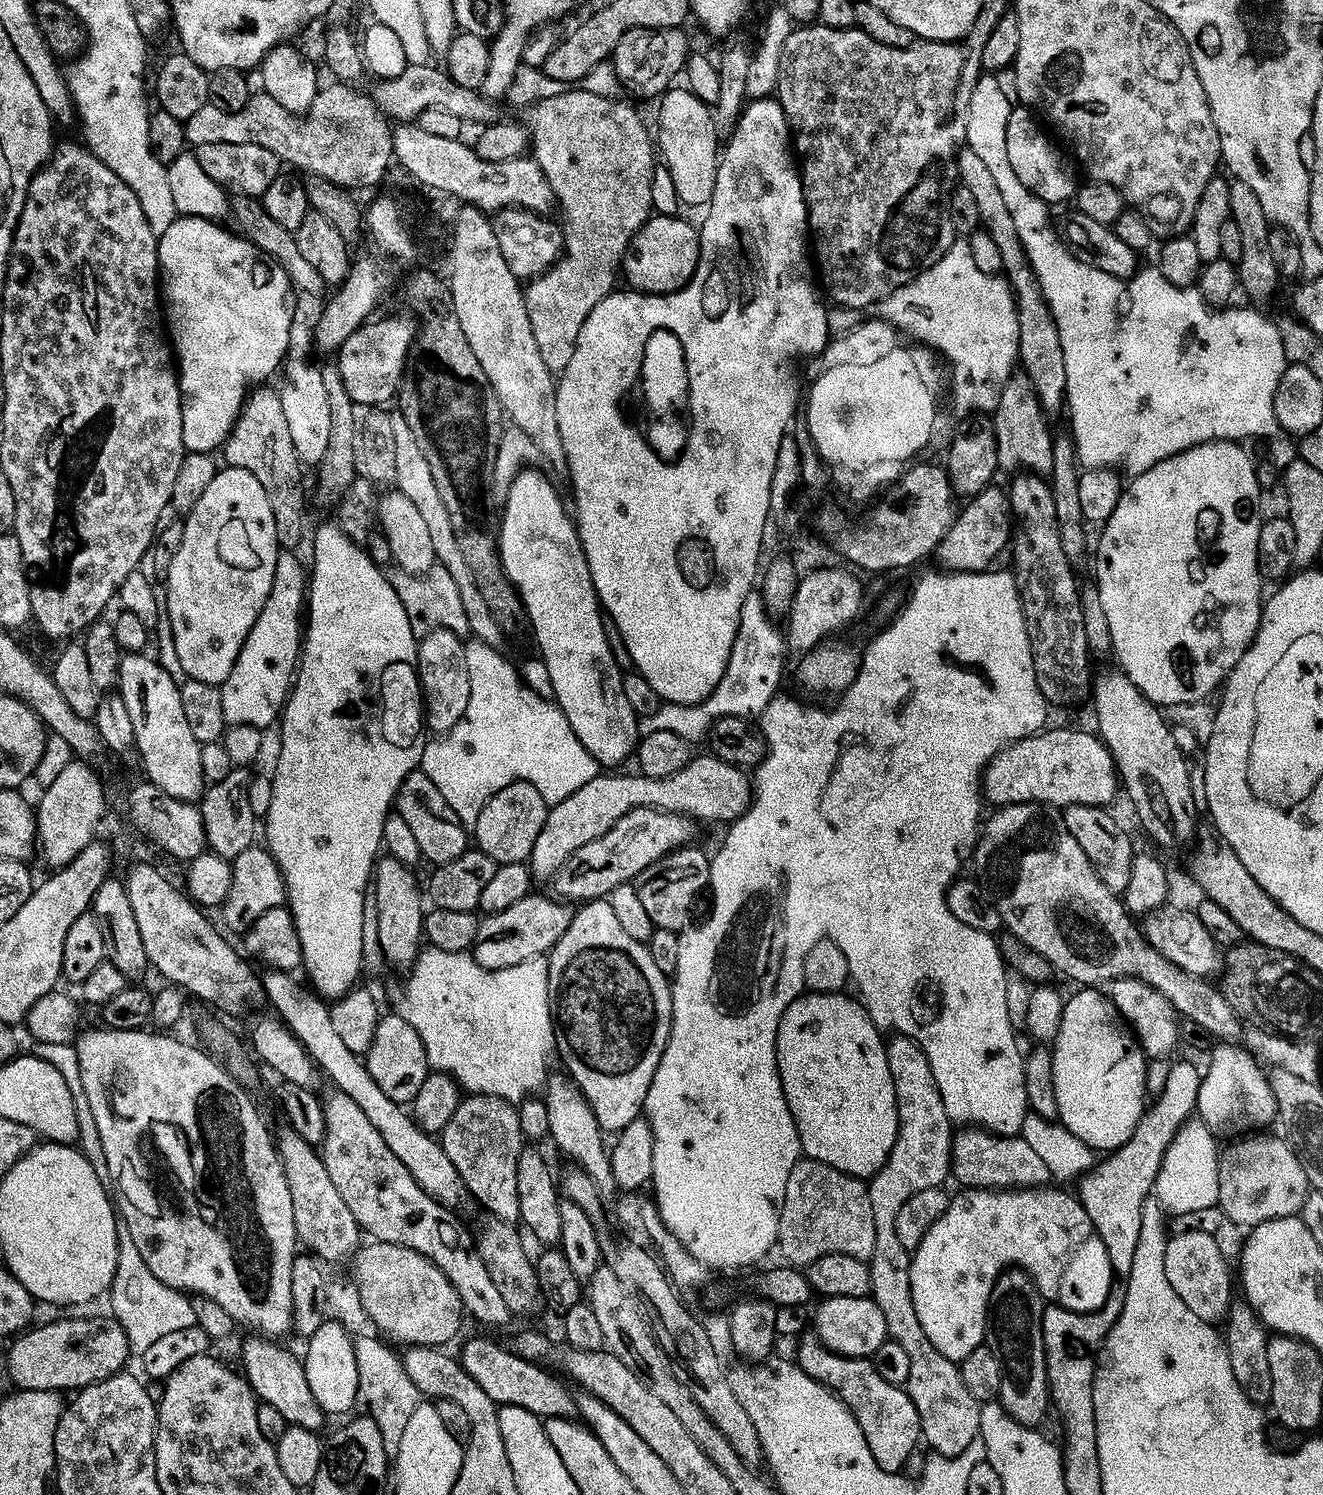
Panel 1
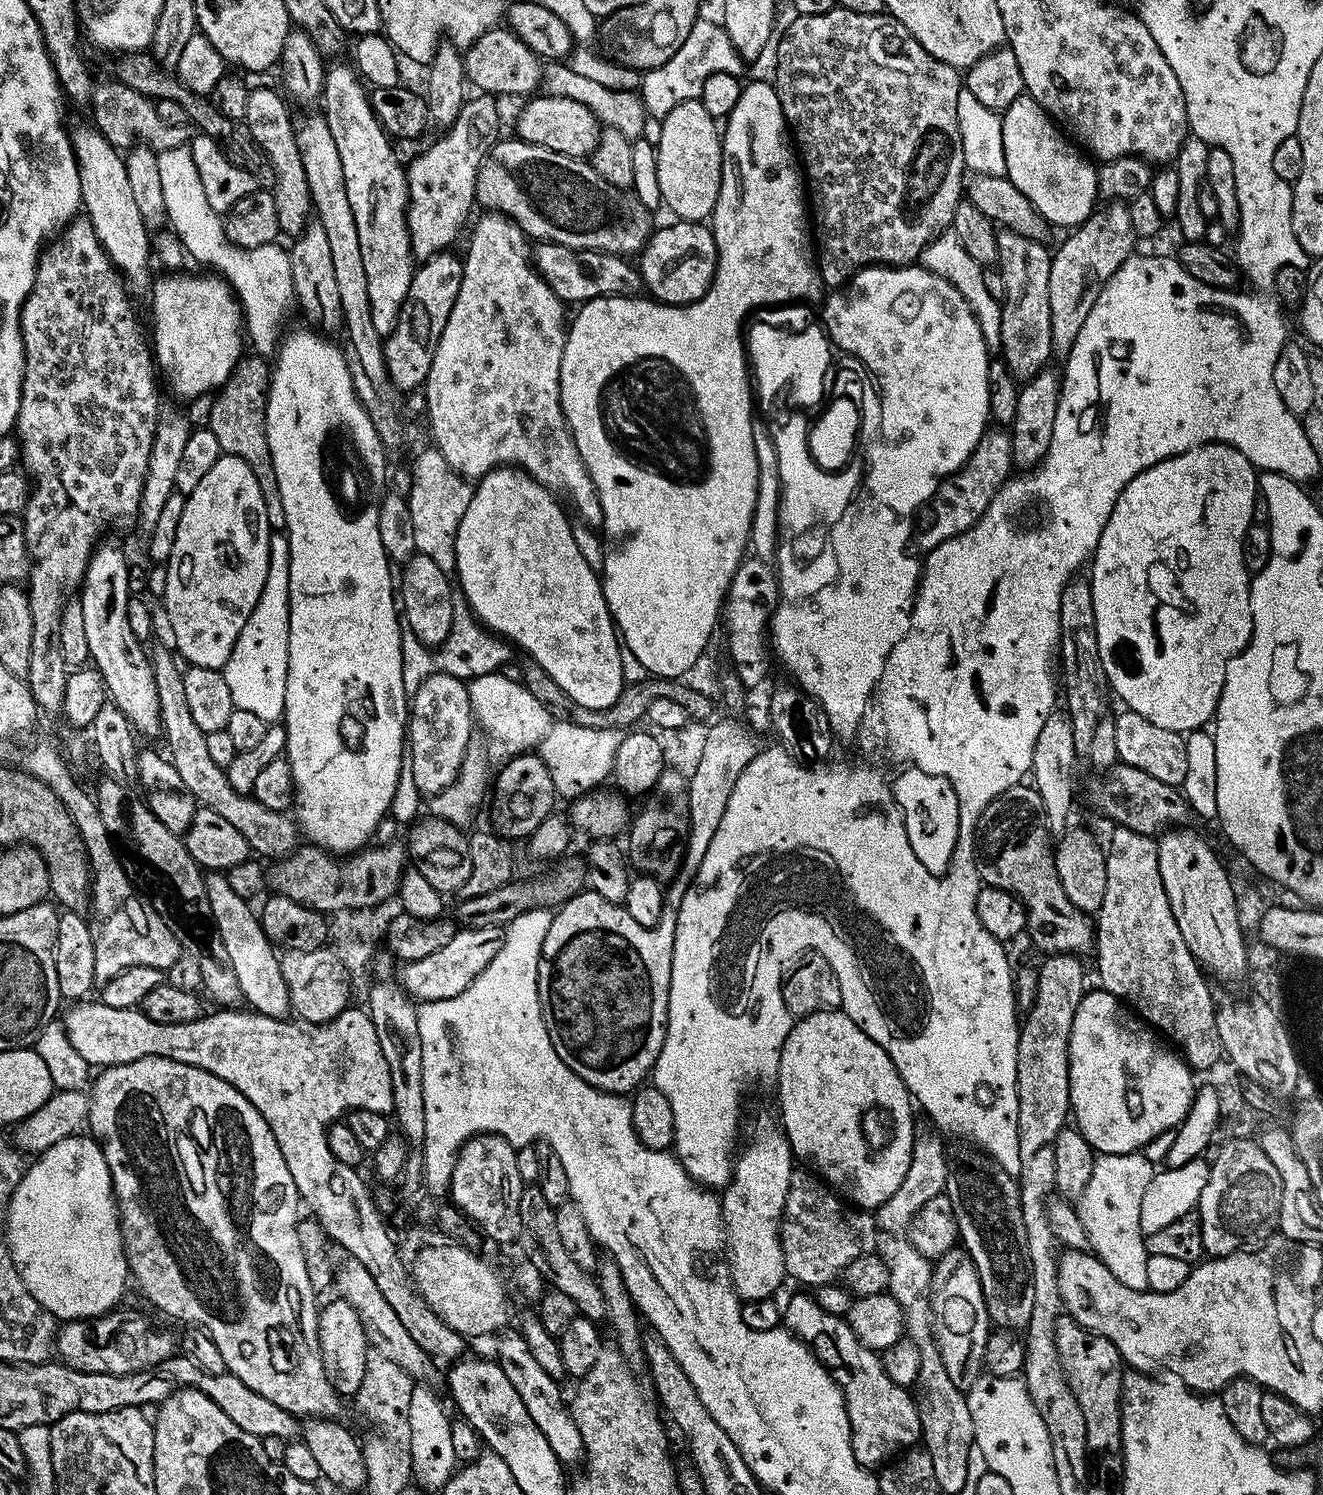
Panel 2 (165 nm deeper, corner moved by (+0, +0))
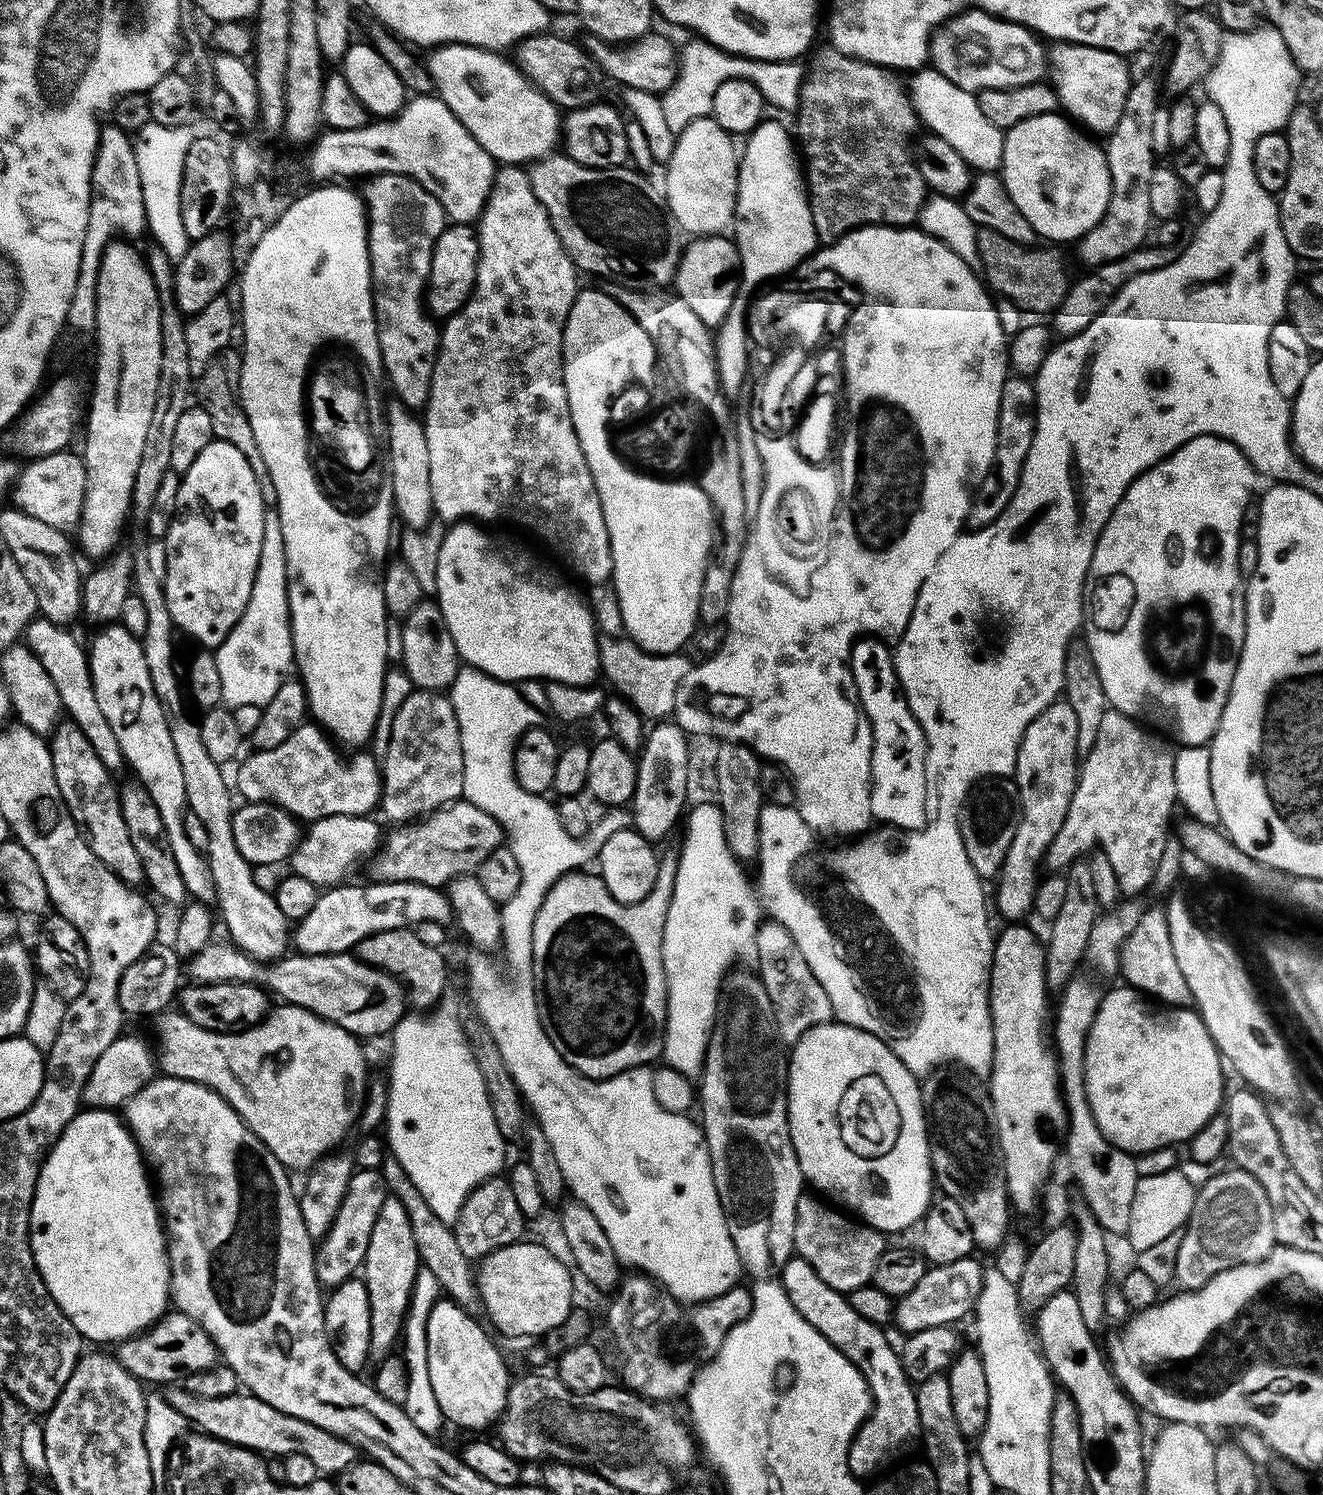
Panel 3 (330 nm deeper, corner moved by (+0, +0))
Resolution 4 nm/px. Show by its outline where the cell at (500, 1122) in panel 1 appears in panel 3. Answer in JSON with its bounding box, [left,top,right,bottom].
[454,1174,526,1262]

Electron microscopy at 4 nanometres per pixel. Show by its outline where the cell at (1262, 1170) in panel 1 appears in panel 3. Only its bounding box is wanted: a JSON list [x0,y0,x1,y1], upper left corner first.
[1176,1166,1277,1290]

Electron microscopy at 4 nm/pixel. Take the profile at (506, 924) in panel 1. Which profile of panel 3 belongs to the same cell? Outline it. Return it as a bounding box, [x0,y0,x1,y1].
[186,942,406,1038]

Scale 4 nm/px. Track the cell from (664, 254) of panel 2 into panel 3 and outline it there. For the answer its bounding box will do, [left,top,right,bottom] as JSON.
[674,234,740,330]

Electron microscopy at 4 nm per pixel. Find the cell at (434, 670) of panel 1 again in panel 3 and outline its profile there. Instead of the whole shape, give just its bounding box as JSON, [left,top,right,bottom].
[379,690,463,826]

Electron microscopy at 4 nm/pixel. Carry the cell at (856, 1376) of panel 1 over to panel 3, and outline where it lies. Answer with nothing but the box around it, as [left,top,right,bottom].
[778,1255,921,1478]

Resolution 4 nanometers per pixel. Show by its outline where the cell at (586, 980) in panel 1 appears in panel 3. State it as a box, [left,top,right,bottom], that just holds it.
[532,855,676,1080]

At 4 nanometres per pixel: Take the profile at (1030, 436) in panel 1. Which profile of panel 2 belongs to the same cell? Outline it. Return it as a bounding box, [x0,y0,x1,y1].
[996,228,1054,382]

